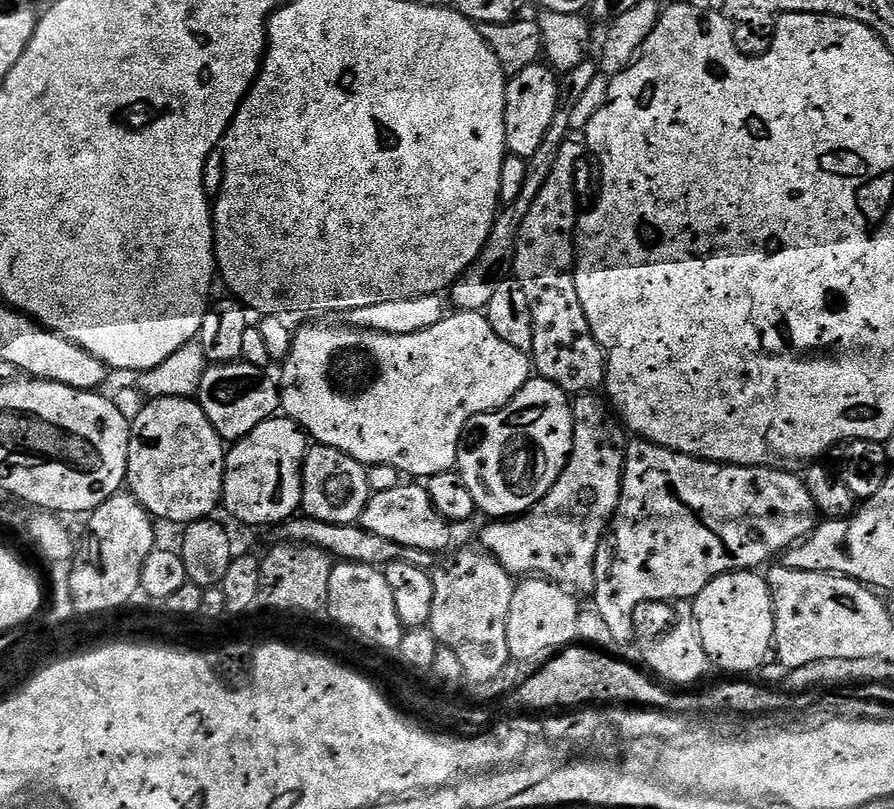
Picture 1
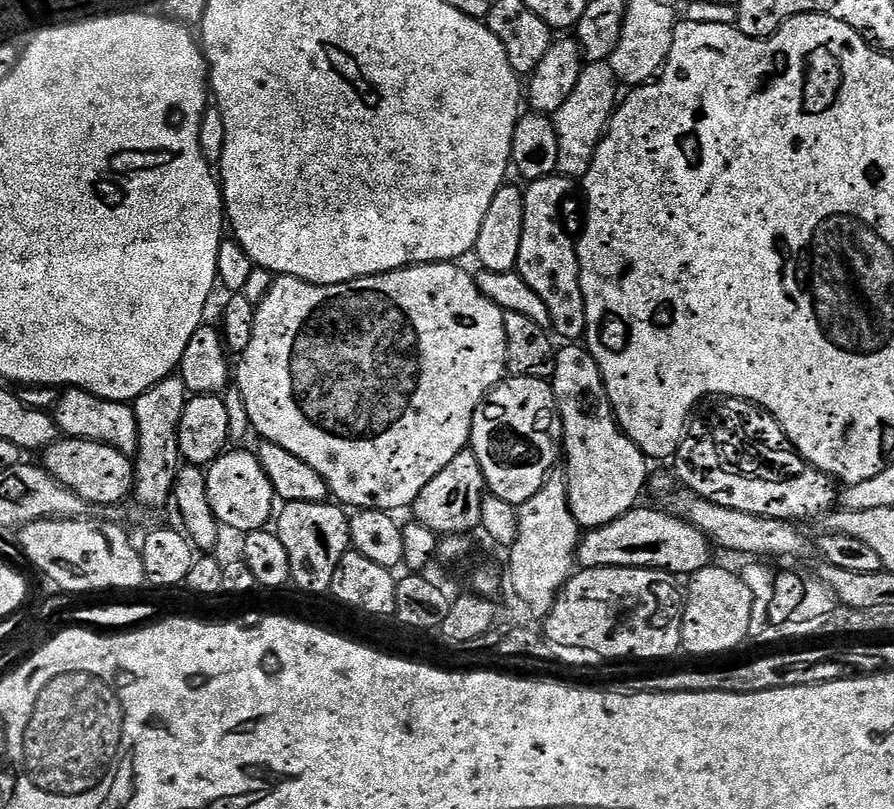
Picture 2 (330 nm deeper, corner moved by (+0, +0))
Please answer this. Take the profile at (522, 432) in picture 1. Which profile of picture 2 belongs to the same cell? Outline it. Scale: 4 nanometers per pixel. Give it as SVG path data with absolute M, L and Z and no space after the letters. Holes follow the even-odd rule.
M514 375L501 380L484 397L472 416L470 451L478 458L478 466L482 466L487 491L502 498L502 502L510 502L517 506L534 498L534 494L538 494L538 490L542 490L542 486L548 480L548 473L557 467L556 459L561 459L563 434L564 425L549 381Z

